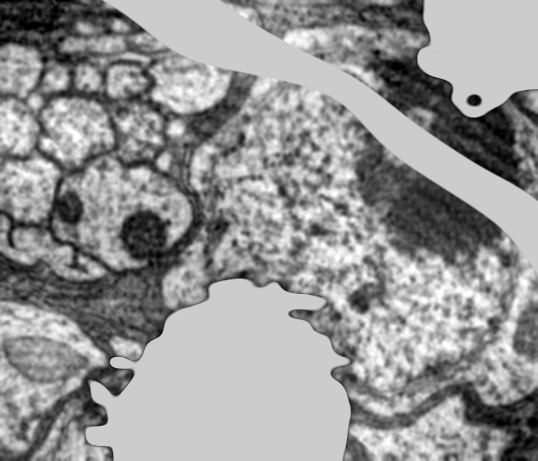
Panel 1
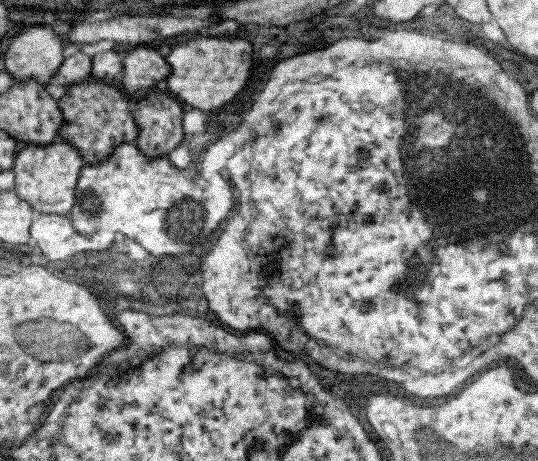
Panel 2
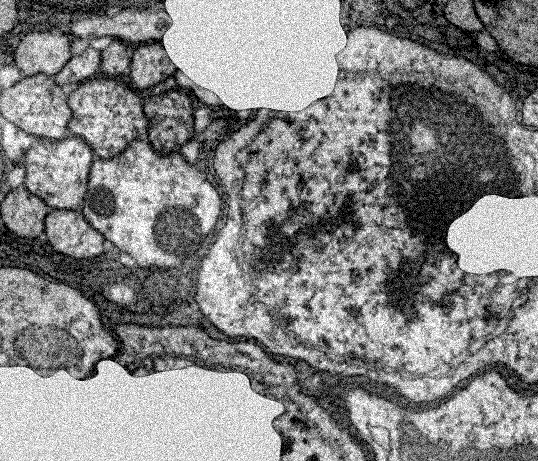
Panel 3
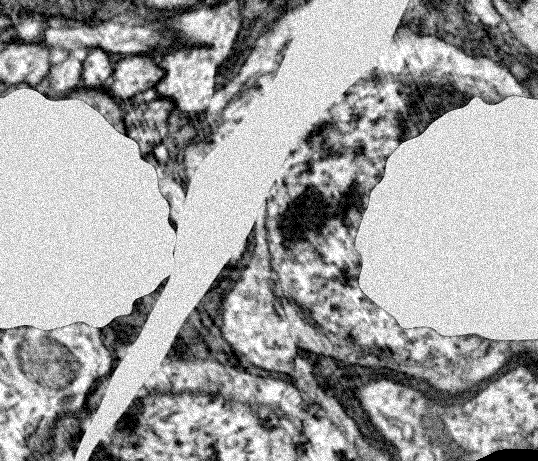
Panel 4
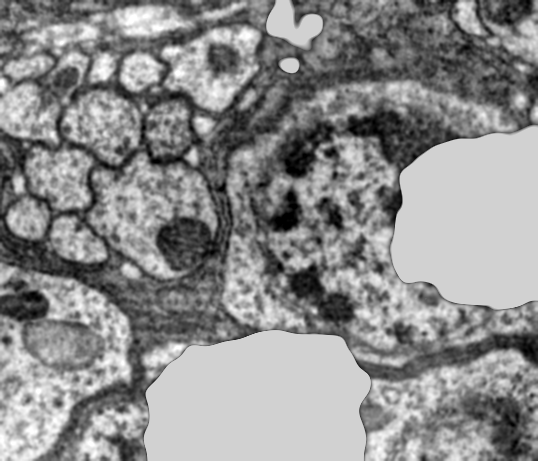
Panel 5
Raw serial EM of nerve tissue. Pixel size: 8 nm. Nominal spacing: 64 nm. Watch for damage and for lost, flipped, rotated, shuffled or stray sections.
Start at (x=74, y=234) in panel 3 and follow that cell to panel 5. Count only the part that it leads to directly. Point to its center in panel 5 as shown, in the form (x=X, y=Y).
(x=76, y=242)

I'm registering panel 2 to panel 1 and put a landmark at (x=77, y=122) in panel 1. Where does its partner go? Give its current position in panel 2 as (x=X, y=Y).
(x=99, y=109)

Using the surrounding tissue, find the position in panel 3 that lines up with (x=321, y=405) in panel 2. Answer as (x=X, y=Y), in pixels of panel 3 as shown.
(x=310, y=412)

